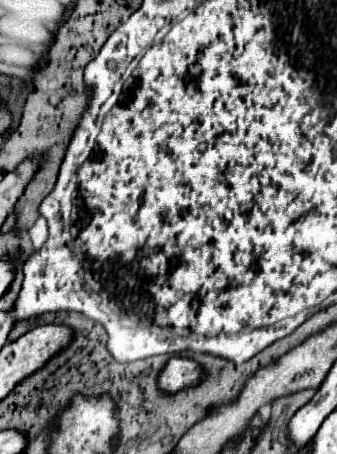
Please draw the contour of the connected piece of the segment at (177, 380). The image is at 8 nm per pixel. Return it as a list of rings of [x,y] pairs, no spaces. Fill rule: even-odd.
[[[174,357],[162,369],[162,373],[158,377],[158,385],[164,393],[176,393],[188,385],[196,385],[196,381],[200,381],[200,377],[202,377],[202,369],[194,361]]]

